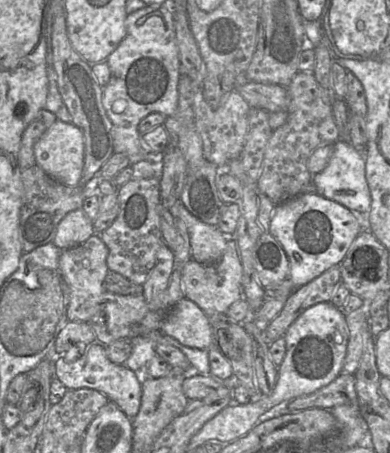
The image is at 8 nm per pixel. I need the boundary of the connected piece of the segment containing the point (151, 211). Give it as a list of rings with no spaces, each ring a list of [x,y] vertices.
[[[159,178],[131,179],[118,188],[116,196],[118,215],[111,226],[98,234],[109,251],[107,267],[142,286],[150,276],[162,244]]]

